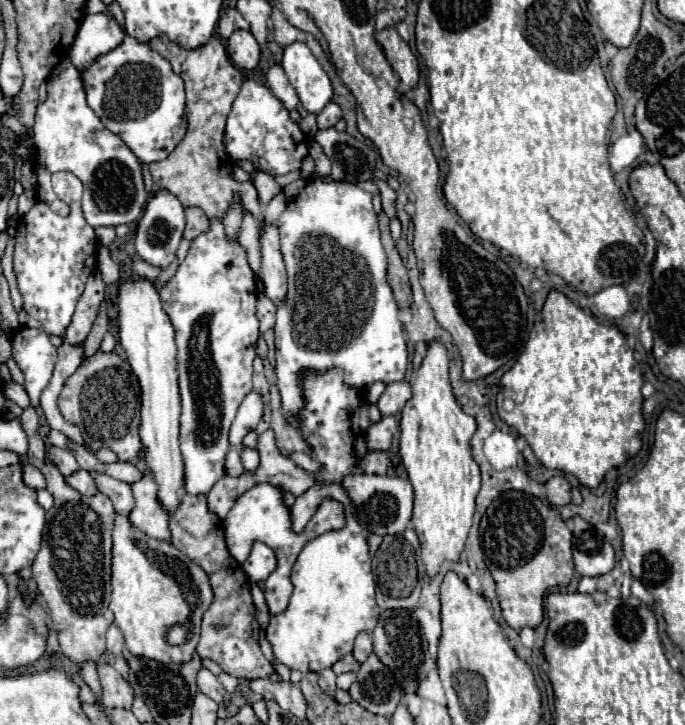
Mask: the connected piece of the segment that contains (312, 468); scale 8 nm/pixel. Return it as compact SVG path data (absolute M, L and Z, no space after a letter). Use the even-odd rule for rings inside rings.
M292 452L292 454L290 454L290 460L292 460L298 468L302 468L302 470L306 470L306 472L316 472L316 470L320 468L320 464L318 464L316 460L312 460L306 452Z

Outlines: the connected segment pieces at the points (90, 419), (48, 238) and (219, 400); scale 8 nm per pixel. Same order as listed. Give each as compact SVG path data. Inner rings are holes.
M96 352L92 358L84 360L82 366L64 382L58 398L58 410L70 424L82 430L84 442L92 448L110 448L118 454L120 462L136 460L142 452L138 436L138 408L140 408L140 388L130 372L130 366L116 352ZM66 408L78 408L80 412L66 412Z
M56 172L52 176L52 186L58 198L70 206L70 214L58 216L48 204L36 202L32 210L18 220L14 274L24 300L24 310L42 322L46 334L62 336L66 324L70 324L80 294L84 292L86 278L96 270L98 240L94 228L86 224L82 210L72 210L74 206L80 206L82 182L70 172Z
M212 220L210 230L192 240L188 256L178 266L176 274L162 286L160 298L176 330L178 382L182 396L180 452L184 458L184 490L188 494L208 494L208 490L224 476L224 460L230 450L228 430L242 398L252 390L252 360L256 358L252 346L260 336L254 274L246 262L244 248L224 236L220 220Z

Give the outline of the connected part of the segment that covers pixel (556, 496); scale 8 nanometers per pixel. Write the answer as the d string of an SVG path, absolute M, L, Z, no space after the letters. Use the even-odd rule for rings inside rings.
M564 474L552 476L546 482L546 492L548 492L548 500L552 506L562 506L570 502L570 482L566 480Z

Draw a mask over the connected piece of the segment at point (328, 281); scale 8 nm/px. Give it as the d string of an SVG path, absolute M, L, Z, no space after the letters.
M308 182L306 188L288 202L286 210L282 212L282 216L278 218L278 230L280 230L280 242L282 242L282 256L284 256L284 264L286 264L286 272L288 272L288 294L284 298L282 304L278 304L276 308L276 324L274 324L274 342L276 342L276 386L280 390L282 396L282 408L286 414L286 420L290 424L296 424L296 412L302 408L302 390L298 388L298 370L302 368L314 368L316 372L324 372L326 368L344 368L344 380L350 386L356 388L366 388L372 382L396 382L402 380L406 374L406 364L408 364L408 352L406 352L406 338L404 338L404 330L402 324L398 320L398 306L396 300L392 296L392 288L386 282L386 254L384 248L380 244L380 230L378 230L378 220L376 220L376 212L372 208L372 194L368 194L366 190L354 186L354 184L346 184L346 182Z

